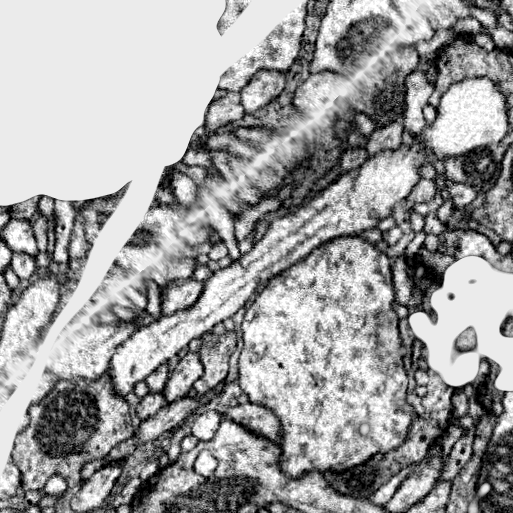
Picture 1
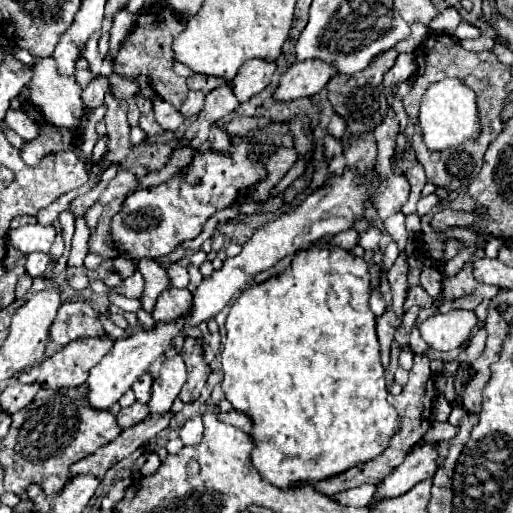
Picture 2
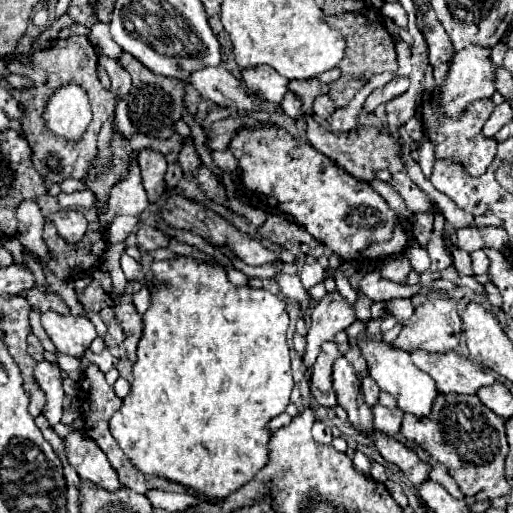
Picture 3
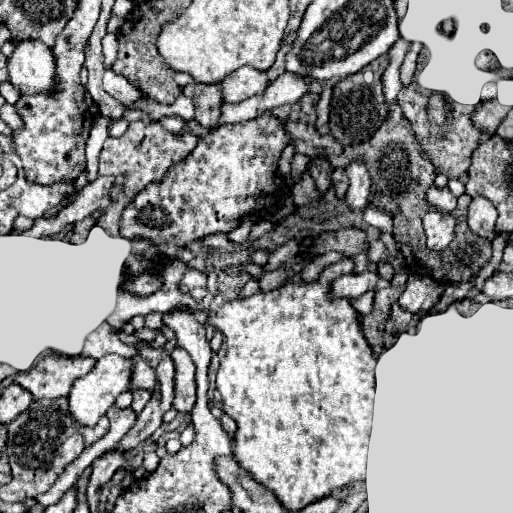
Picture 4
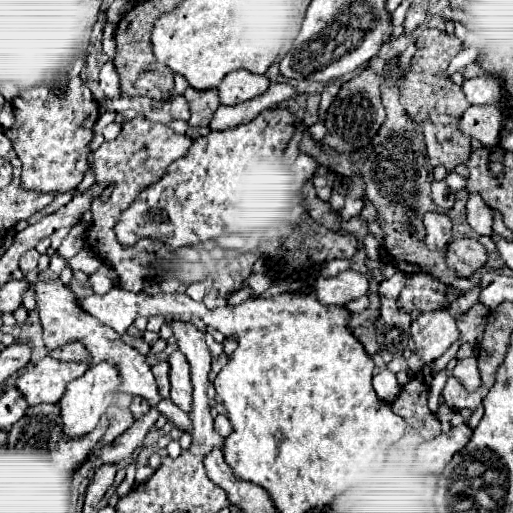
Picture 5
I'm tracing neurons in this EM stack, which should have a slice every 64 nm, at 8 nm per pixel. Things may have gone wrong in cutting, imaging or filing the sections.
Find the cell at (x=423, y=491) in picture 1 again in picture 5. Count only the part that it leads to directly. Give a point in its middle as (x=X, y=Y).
(x=431, y=457)

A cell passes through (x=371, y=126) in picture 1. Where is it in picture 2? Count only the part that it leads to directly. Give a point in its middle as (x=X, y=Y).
(x=337, y=128)

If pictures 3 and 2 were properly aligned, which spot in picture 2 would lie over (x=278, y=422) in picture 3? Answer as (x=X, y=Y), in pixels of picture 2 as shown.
(x=234, y=422)

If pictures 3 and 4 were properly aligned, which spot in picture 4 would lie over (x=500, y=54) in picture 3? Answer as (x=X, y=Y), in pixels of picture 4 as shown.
(x=12, y=54)

